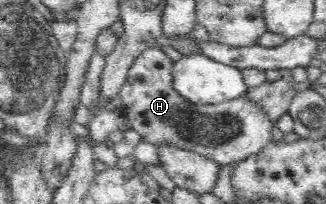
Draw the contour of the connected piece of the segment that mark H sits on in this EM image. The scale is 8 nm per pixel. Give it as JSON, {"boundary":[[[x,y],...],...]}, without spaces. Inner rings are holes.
{"boundary":[[[156,46],[143,50],[142,54],[134,59],[134,63],[129,69],[127,82],[122,86],[118,97],[122,99],[126,118],[129,119],[128,123],[140,135],[141,139],[154,145],[170,143],[178,148],[201,154],[219,165],[242,162],[271,143],[275,124],[270,121],[270,115],[260,105],[250,101],[250,94],[219,104],[206,106],[191,104],[179,96],[173,88],[174,64],[162,49]]]}

